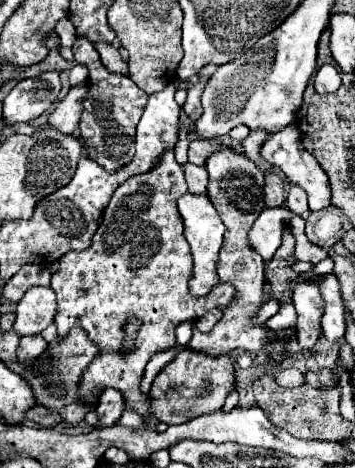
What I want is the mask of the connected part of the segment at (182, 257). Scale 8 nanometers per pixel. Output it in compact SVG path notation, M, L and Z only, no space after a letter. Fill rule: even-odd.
M165 150L161 160L149 172L131 176L115 190L111 202L103 212L99 228L91 240L91 246L81 252L75 250L67 252L63 260L59 260L59 270L51 278L51 288L57 294L57 314L55 314L57 334L65 336L71 326L81 326L91 336L91 340L97 342L99 346L101 356L95 358L91 368L87 368L87 374L83 374L83 396L95 392L95 386L99 390L117 388L127 396L127 406L143 414L147 424L157 424L157 420L147 412L147 396L139 392L139 382L143 378L143 370L147 362L157 352L165 352L177 346L175 328L181 322L199 320L211 308L225 308L231 296L235 294L231 284L217 284L211 288L207 296L199 296L199 298L193 296L189 290L193 260L191 260L191 250L187 248L187 240L183 240L183 222L177 212L177 198L183 196L185 192L187 192L187 182L183 176L183 168L175 160L173 150ZM133 316L141 322L139 334L135 338L135 346L131 348L135 356L105 358L109 354L121 354L123 326Z

